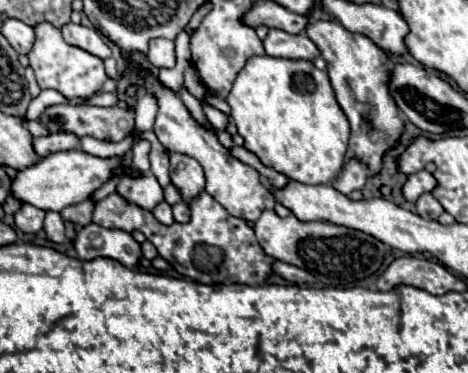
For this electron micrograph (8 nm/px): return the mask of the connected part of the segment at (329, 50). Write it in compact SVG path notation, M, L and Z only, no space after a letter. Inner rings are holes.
M316 20L308 22L306 36L320 48L322 58L328 64L328 76L336 92L338 104L342 106L350 122L350 146L348 158L356 156L368 164L370 174L376 174L382 164L382 154L394 146L404 130L400 112L388 94L388 66L386 54L364 34L354 34L346 30L336 20Z

